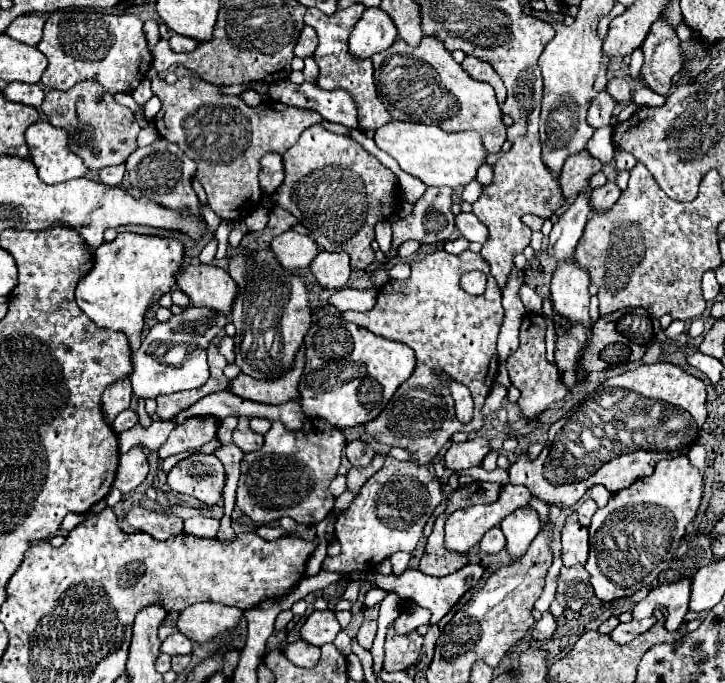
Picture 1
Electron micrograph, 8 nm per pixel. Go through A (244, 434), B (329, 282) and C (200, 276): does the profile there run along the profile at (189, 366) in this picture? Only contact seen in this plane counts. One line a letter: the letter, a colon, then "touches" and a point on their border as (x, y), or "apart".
A: apart
B: apart
C: touches (211, 309)

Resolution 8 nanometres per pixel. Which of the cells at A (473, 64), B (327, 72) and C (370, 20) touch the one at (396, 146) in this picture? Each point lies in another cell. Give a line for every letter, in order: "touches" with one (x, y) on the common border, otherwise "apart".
A: apart
B: touches (380, 125)
C: apart

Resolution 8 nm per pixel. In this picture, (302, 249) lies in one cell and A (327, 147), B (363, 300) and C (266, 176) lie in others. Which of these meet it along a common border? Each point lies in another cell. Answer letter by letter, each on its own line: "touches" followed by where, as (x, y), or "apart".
A: touches (313, 240)
B: apart
C: apart

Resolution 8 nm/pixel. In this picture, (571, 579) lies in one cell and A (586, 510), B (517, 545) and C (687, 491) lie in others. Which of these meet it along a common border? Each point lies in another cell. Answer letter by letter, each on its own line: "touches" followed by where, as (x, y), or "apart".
A: apart
B: apart
C: touches (589, 575)

